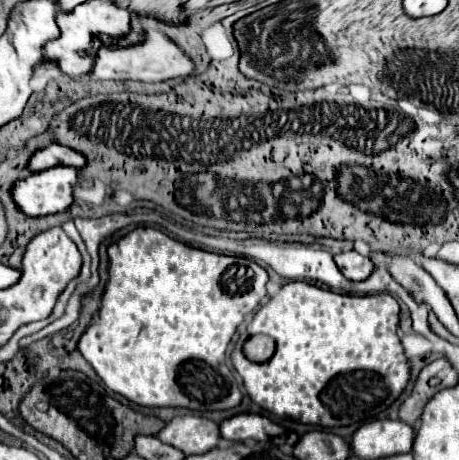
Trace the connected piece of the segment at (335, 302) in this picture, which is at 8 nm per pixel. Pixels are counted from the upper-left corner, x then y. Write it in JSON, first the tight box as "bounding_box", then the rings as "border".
{"bounding_box":[231,281,409,427],"border":[[[291,281],[283,285],[267,305],[259,307],[245,333],[267,333],[275,337],[275,355],[267,363],[251,363],[245,359],[239,339],[231,351],[231,363],[241,375],[243,387],[251,401],[277,417],[291,417],[299,423],[321,427],[365,423],[385,411],[401,395],[409,381],[409,363],[401,349],[397,329],[399,305],[389,293],[355,297],[319,289],[305,281]]]}

